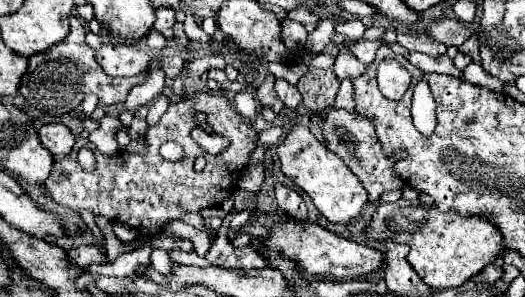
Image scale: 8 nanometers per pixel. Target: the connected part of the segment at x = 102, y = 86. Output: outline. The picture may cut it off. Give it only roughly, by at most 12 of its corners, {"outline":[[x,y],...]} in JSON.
{"outline":[[70,17],[70,35],[28,57],[18,93],[64,115],[86,93],[122,103],[146,75],[110,77]]}

